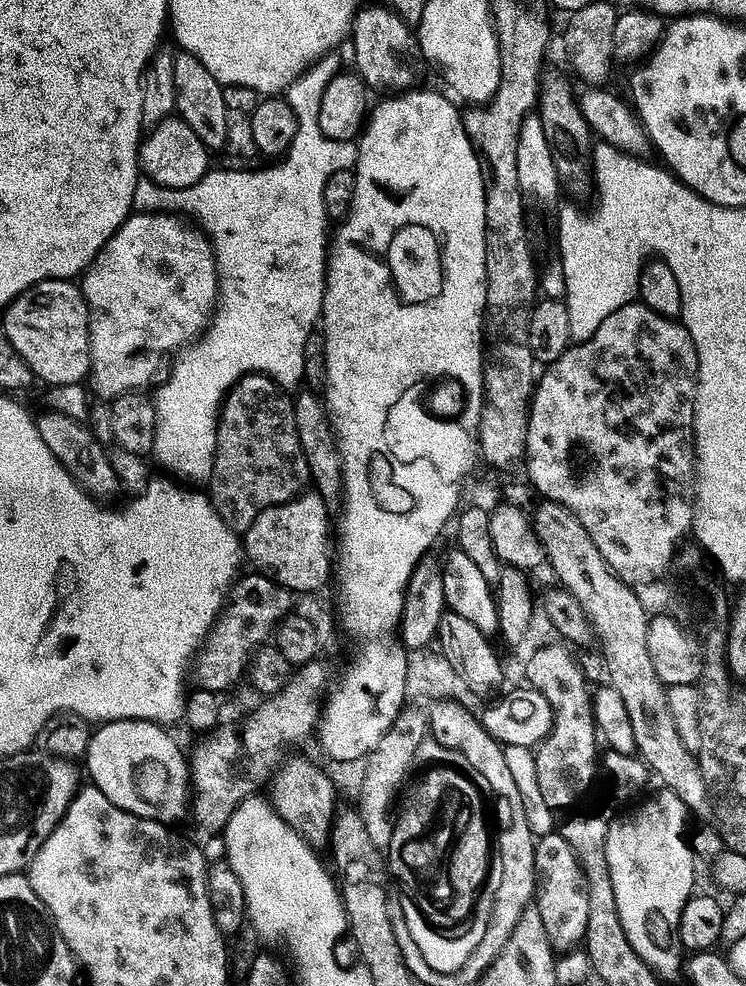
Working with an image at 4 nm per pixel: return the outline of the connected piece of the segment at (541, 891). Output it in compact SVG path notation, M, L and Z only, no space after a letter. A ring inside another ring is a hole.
M562 834L539 837L536 845L536 895L534 908L537 908L538 919L550 938L553 952L565 954L577 951L586 941L590 926L590 894L588 893L587 879L584 876L583 866L571 848L571 843Z

